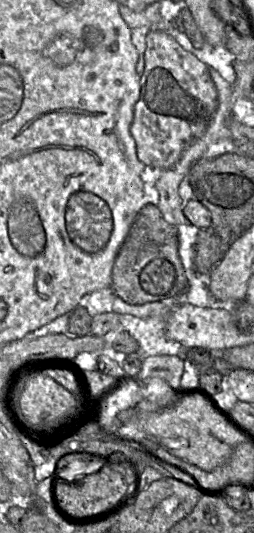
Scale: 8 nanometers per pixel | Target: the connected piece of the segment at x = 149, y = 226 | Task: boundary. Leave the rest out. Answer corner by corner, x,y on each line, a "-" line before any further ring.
145,204
137,214
113,264
110,289
114,295
130,305
161,302
185,290
185,271
179,256
177,227
164,218
153,204

